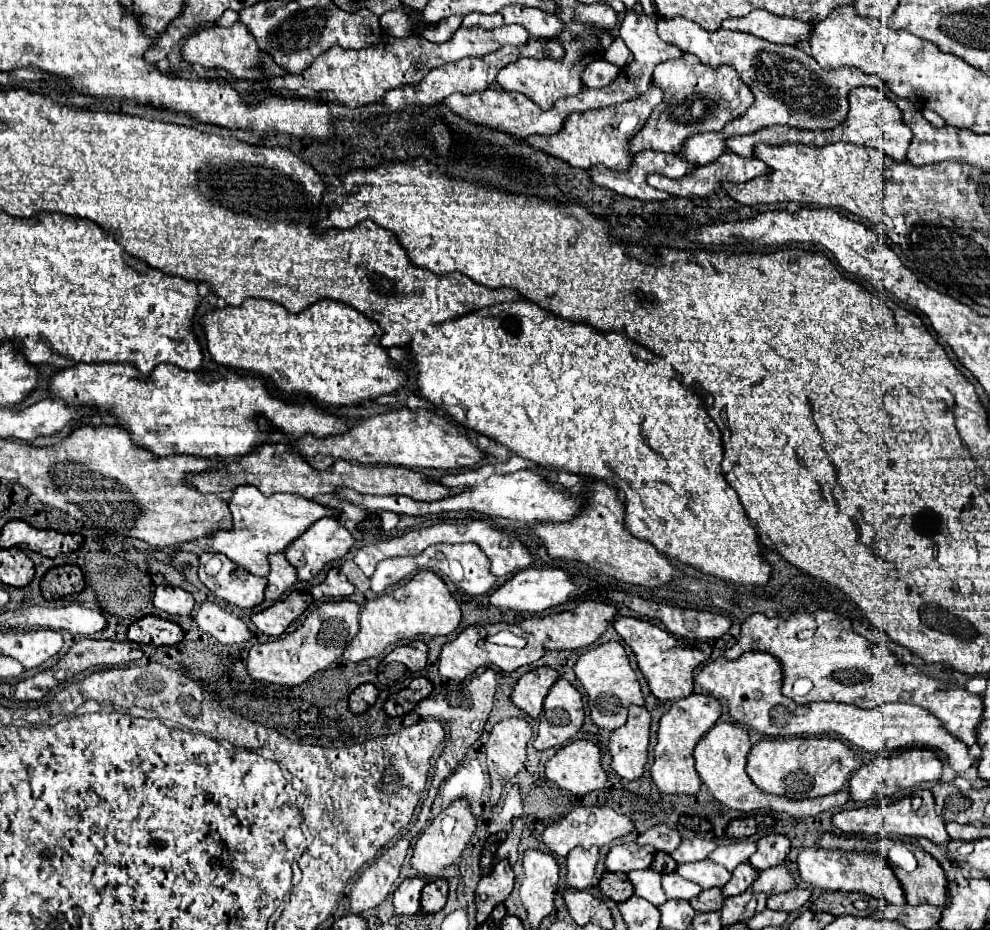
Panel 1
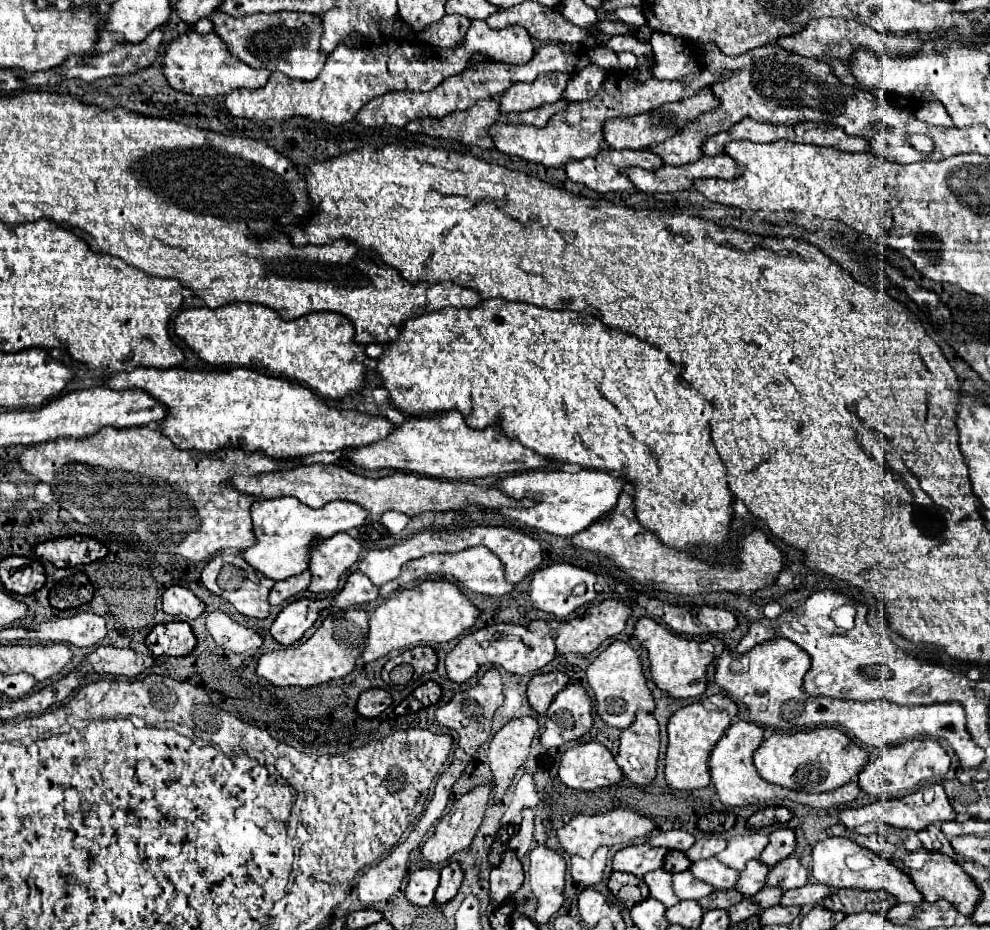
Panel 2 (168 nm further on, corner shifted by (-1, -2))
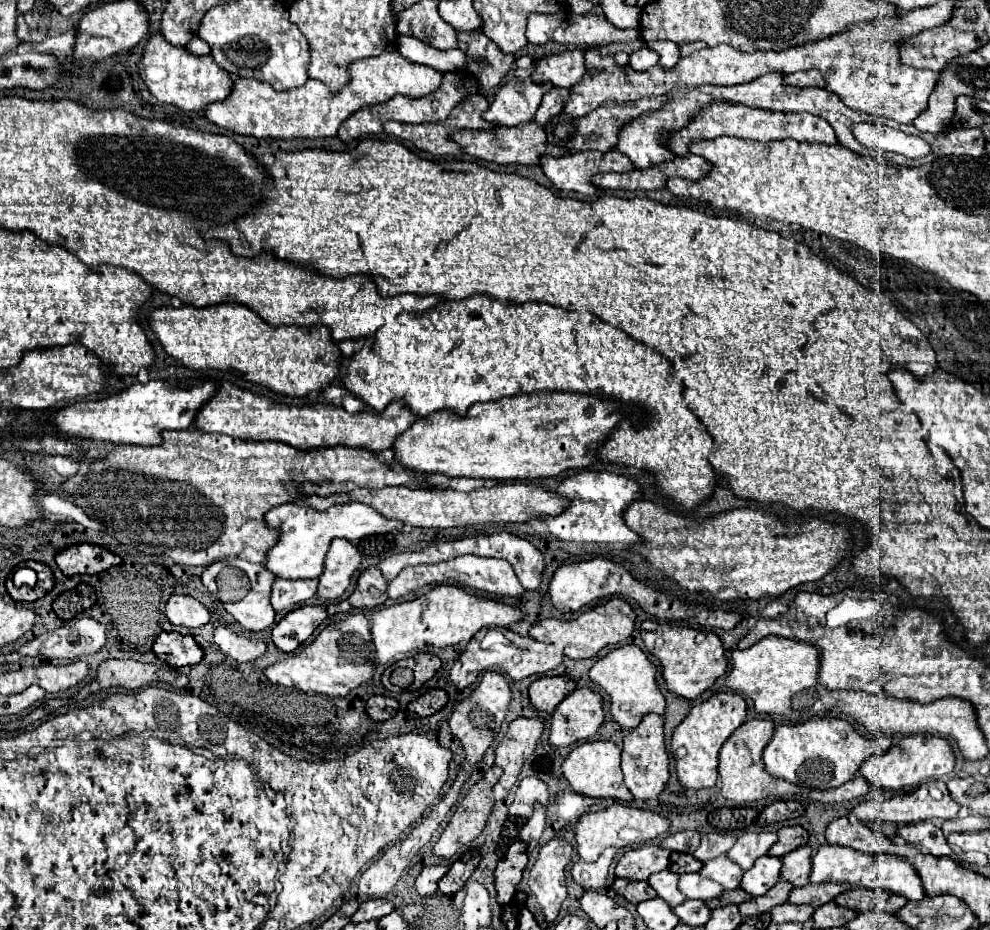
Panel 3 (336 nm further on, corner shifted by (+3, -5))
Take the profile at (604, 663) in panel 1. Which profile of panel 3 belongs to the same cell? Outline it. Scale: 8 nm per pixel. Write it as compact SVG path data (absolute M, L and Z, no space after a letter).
M623 645L623 647L609 651L589 671L591 681L595 681L599 687L603 687L605 693L611 697L613 719L627 729L637 727L641 723L643 715L649 715L649 713L663 715L665 713L665 697L657 687L655 675L657 675L655 665L649 661L649 657L637 645Z

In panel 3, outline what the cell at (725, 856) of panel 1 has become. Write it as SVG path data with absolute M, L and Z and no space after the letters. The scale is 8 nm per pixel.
M761 831L761 833L743 833L737 837L737 843L727 853L729 859L739 863L743 869L751 869L755 859L767 855L771 845L777 841L775 831Z

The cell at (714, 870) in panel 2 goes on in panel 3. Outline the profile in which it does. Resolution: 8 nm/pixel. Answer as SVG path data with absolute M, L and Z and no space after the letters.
M721 855L721 857L707 861L699 873L717 883L723 883L725 889L737 889L745 871L737 863L727 859L727 855Z

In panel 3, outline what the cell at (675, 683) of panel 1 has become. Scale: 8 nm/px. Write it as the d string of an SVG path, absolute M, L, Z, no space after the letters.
M647 619L641 623L641 637L645 641L647 651L661 661L663 679L667 687L685 699L695 699L697 695L707 691L715 683L717 677L721 677L727 671L723 643L713 631L707 631L707 637L703 641L697 641L695 629L679 627L671 623L657 623L653 619Z

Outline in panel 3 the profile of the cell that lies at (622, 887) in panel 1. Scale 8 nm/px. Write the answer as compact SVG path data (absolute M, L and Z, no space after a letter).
M615 879L613 883L613 889L623 895L629 903L641 903L641 901L647 901L647 899L653 899L657 897L655 889L647 883L647 881L629 881L629 879Z

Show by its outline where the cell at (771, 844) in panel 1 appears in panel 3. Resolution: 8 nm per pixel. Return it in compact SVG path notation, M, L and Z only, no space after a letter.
M781 827L779 829L779 841L769 849L771 855L775 857L783 857L789 851L805 845L809 841L809 833L805 827Z

